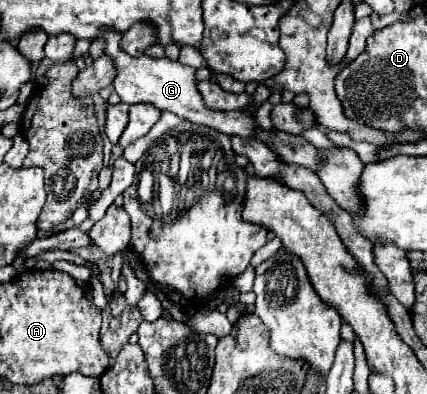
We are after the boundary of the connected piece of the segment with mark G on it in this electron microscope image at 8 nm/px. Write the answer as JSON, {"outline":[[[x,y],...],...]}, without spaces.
{"outline":[[[102,29],[102,33],[98,37],[104,39],[104,55],[110,55],[110,59],[116,65],[116,77],[114,77],[112,85],[124,103],[128,103],[128,105],[150,103],[150,105],[158,107],[160,111],[172,111],[178,117],[184,117],[198,125],[208,125],[220,133],[240,135],[242,139],[254,139],[256,123],[254,123],[252,115],[244,115],[240,111],[228,111],[228,113],[212,111],[202,103],[202,97],[196,89],[196,77],[194,77],[196,69],[180,65],[178,61],[172,61],[168,57],[158,59],[158,61],[154,61],[154,59],[140,61],[138,57],[132,57],[120,49],[122,33],[114,33],[112,29]]]}

